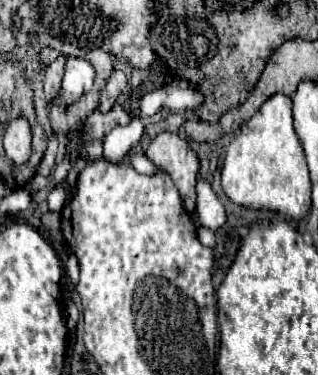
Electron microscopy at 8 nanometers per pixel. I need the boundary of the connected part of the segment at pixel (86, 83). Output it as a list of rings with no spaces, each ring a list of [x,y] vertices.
[[[66,56],[64,78],[60,82],[60,90],[58,90],[54,104],[66,108],[66,106],[74,104],[76,100],[80,100],[80,96],[84,96],[86,92],[92,90],[94,76],[96,76],[96,70],[86,58]]]

